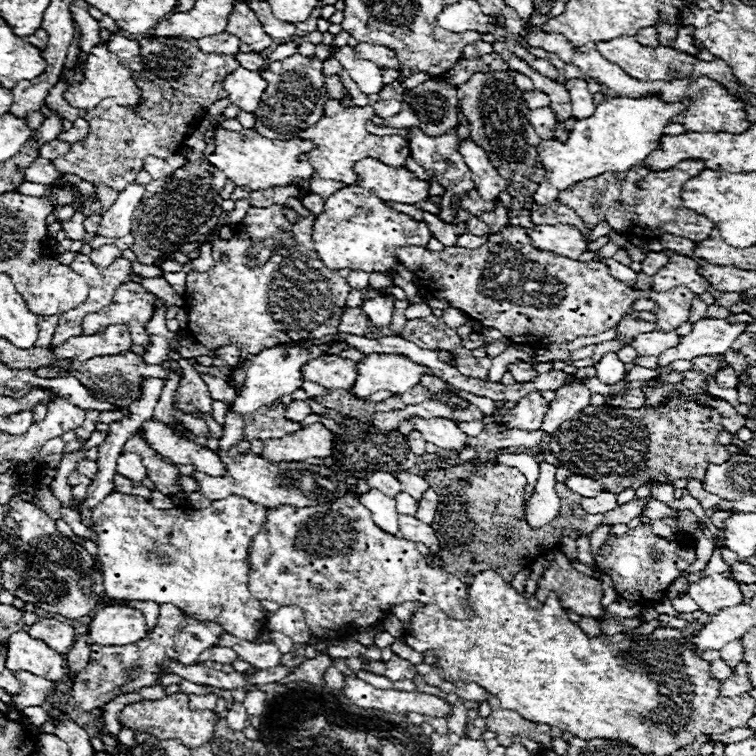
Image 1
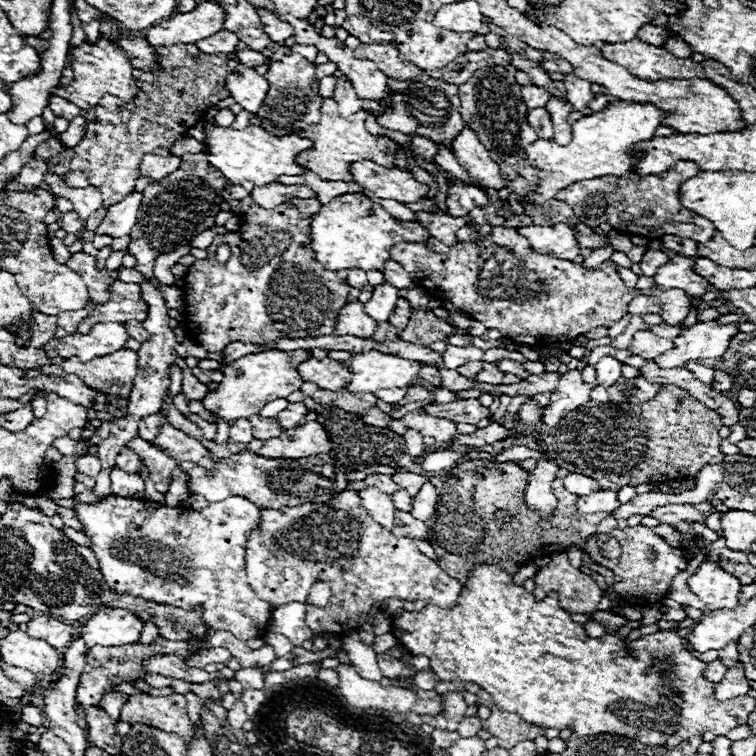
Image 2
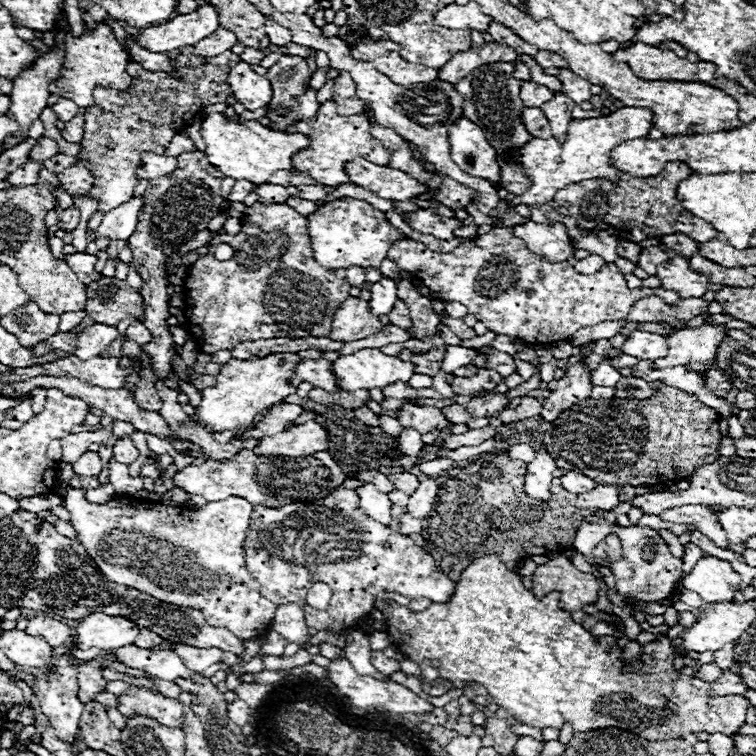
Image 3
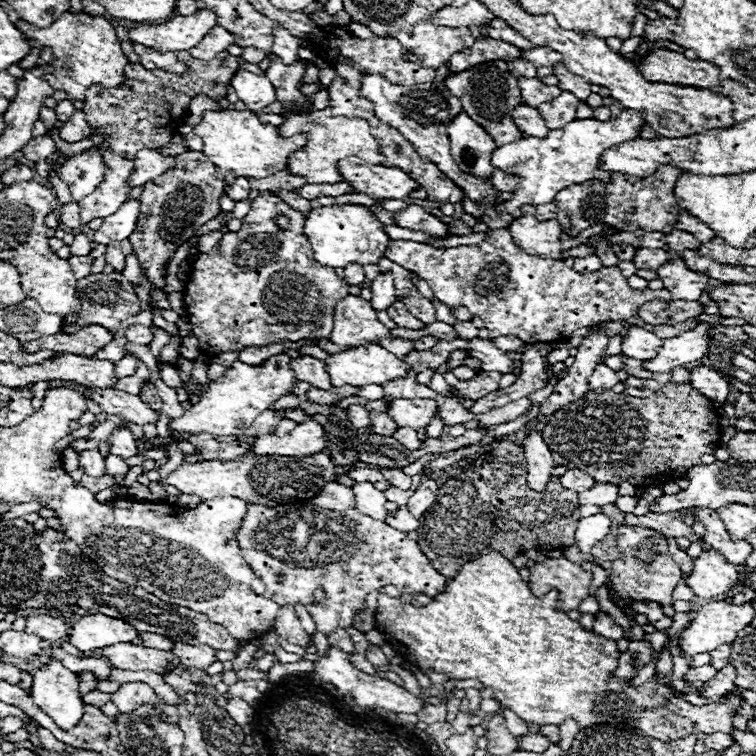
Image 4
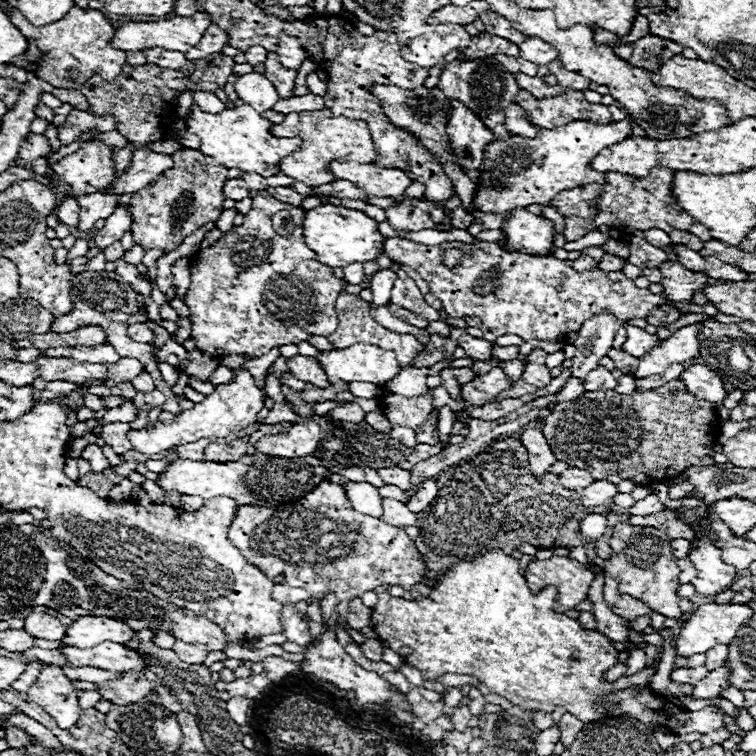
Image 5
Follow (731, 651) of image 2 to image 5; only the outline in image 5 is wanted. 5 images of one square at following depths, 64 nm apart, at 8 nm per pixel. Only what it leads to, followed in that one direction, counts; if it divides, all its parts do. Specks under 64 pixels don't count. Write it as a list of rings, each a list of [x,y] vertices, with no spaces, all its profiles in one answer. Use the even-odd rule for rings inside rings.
[[[718,646],[718,648],[710,650],[710,652],[706,652],[706,662],[704,662],[704,666],[706,666],[708,670],[714,670],[714,668],[718,668],[718,666],[724,666],[726,656],[728,656],[728,646]]]

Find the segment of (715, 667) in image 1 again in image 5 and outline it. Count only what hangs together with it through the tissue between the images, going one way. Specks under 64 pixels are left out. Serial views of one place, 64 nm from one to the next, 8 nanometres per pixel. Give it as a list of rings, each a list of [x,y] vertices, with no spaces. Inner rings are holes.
[[[696,666],[696,668],[674,668],[670,678],[676,684],[694,684],[698,680],[702,680],[708,674],[708,670],[704,666]]]

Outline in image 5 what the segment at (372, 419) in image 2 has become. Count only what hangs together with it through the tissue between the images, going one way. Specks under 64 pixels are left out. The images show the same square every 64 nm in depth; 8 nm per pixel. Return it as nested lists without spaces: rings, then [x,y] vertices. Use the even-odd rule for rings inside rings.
[[[348,402],[348,404],[342,404],[342,406],[334,408],[334,410],[330,410],[330,412],[328,412],[328,416],[330,416],[330,418],[334,418],[334,420],[362,422],[362,420],[364,420],[364,416],[366,416],[366,412],[362,412],[362,408],[360,408],[358,404]]]

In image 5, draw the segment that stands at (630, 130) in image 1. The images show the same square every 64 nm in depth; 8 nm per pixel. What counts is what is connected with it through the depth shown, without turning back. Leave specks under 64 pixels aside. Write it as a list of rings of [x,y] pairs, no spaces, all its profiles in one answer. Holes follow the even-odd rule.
[[[578,120],[560,128],[542,130],[542,136],[536,136],[534,140],[524,140],[522,136],[510,136],[510,140],[494,140],[486,146],[486,160],[482,162],[482,172],[478,172],[478,192],[474,194],[474,200],[466,210],[504,214],[514,208],[526,208],[530,204],[548,204],[562,190],[586,186],[592,182],[604,184],[604,174],[590,170],[588,162],[596,154],[600,154],[602,148],[608,148],[610,144],[616,144],[626,136],[630,136],[628,120],[606,126]],[[504,168],[512,168],[512,174],[504,172]],[[496,176],[500,182],[506,184],[506,188],[494,186],[492,180]]]

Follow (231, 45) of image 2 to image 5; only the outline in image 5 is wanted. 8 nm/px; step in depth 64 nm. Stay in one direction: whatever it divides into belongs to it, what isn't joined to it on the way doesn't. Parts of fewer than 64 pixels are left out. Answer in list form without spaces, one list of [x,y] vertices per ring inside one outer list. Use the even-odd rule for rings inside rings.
[[[210,24],[210,28],[206,30],[206,36],[202,36],[202,40],[198,42],[198,46],[190,48],[190,52],[186,52],[184,56],[188,60],[200,60],[200,58],[206,58],[210,54],[216,54],[220,52],[228,42],[228,36],[226,32],[222,32],[216,24]]]

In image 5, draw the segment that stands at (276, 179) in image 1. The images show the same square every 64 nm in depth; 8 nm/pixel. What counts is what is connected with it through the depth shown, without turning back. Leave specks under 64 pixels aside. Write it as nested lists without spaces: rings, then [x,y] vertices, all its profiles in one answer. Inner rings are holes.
[[[192,104],[190,112],[186,114],[188,132],[200,136],[200,152],[212,156],[216,162],[222,162],[226,168],[240,168],[242,172],[256,172],[260,176],[274,176],[278,174],[278,164],[290,152],[296,152],[300,146],[300,138],[276,138],[270,134],[272,122],[262,118],[254,108],[242,104],[218,114],[204,112],[200,106]]]

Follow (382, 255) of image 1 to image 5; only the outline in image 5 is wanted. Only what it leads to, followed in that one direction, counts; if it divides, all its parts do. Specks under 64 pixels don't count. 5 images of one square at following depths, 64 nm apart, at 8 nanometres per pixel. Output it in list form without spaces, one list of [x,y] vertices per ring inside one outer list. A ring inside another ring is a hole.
[[[322,204],[312,210],[306,210],[304,224],[302,224],[302,236],[310,250],[318,254],[318,260],[330,268],[344,268],[352,262],[368,262],[376,260],[378,250],[384,244],[384,236],[378,232],[376,220],[366,216],[360,210],[350,210],[344,206],[332,206]]]

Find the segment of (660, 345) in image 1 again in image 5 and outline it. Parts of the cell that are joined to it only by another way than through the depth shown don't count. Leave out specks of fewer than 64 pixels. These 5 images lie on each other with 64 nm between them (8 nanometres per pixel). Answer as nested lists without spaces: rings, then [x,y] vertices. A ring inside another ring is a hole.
[[[630,326],[628,328],[628,336],[626,336],[626,342],[622,344],[622,350],[632,354],[634,358],[640,358],[644,356],[646,352],[650,352],[652,348],[656,348],[660,344],[658,336],[650,336],[646,330],[642,328],[636,328],[636,326]]]

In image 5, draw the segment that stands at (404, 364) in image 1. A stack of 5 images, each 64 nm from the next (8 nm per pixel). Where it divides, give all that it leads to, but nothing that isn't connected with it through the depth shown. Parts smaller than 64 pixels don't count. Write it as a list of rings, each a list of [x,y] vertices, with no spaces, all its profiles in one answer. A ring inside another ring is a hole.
[[[354,344],[344,350],[326,350],[316,358],[330,382],[344,380],[384,384],[400,372],[394,352],[380,350],[370,344]]]

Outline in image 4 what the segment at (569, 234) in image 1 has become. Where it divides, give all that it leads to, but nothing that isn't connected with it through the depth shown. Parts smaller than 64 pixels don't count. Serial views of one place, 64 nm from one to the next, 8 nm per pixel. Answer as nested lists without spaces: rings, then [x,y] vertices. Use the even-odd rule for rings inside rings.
[[[522,214],[520,218],[510,222],[508,230],[514,236],[518,248],[522,248],[524,252],[530,252],[534,256],[546,256],[552,260],[560,258],[562,230],[556,220],[540,222],[532,214]]]

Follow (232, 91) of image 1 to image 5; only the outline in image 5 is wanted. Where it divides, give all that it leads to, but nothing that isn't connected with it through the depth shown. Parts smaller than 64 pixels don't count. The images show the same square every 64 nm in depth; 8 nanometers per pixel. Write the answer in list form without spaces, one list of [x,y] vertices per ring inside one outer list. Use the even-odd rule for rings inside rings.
[[[258,72],[238,76],[236,92],[238,92],[238,98],[244,104],[256,108],[256,112],[272,110],[280,98],[272,82],[264,74],[258,74]]]

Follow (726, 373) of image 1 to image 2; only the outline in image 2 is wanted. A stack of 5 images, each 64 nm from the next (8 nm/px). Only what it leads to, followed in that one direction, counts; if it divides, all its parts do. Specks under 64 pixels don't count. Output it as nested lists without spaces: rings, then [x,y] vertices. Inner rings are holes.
[[[716,370],[714,372],[714,380],[712,380],[712,388],[716,390],[716,392],[722,392],[722,390],[732,390],[732,378],[726,374],[726,372],[722,372],[722,370]]]

